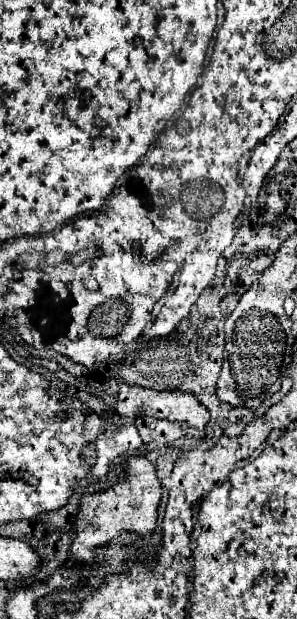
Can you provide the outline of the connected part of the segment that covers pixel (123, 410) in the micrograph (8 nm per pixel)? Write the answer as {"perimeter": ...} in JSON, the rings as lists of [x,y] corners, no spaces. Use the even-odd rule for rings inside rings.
{"perimeter":[[[120,383],[116,411],[122,417],[132,417],[132,419],[140,417],[140,415],[150,415],[150,417],[168,419],[168,421],[184,421],[196,429],[204,429],[206,423],[210,421],[208,409],[196,399],[194,393],[188,393],[188,391],[156,391],[150,387],[140,387],[140,385],[130,385],[130,383]]]}

